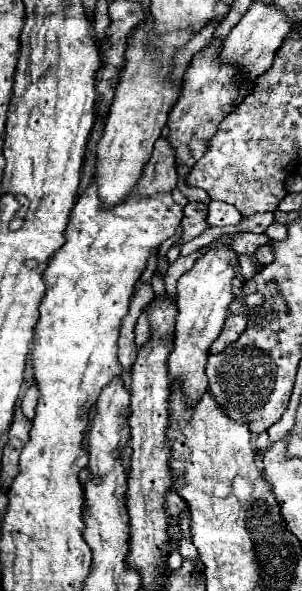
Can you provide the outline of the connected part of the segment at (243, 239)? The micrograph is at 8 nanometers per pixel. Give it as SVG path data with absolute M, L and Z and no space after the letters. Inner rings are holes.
M240 233L233 234L229 246L239 255L251 255L255 249L270 242L266 234Z

